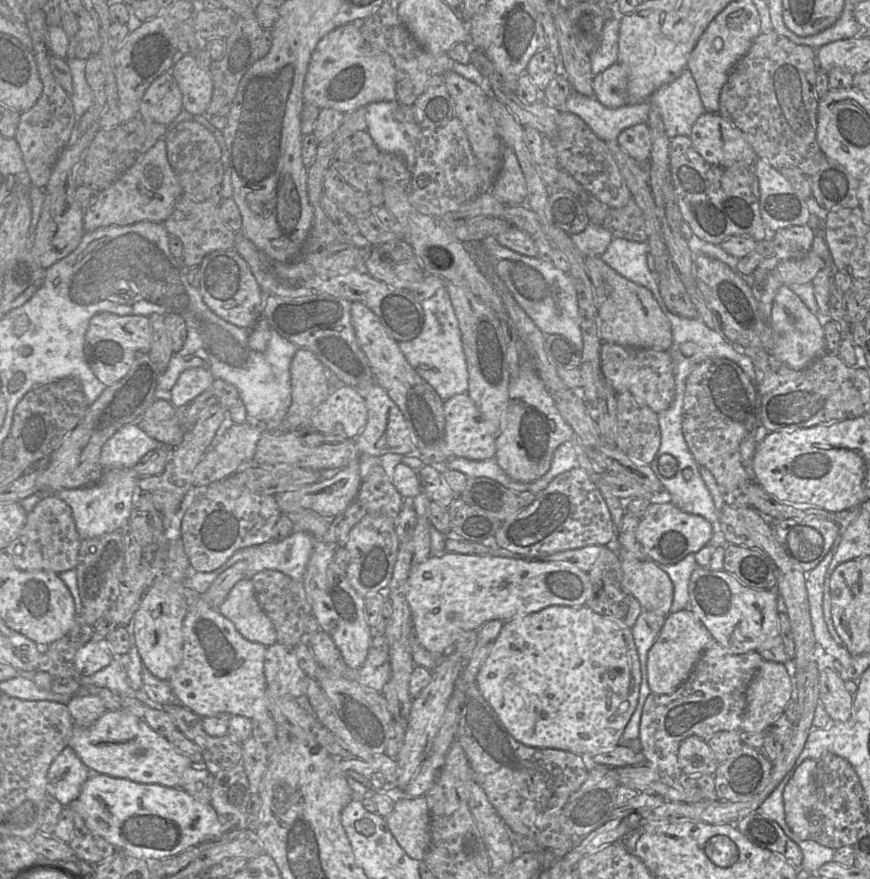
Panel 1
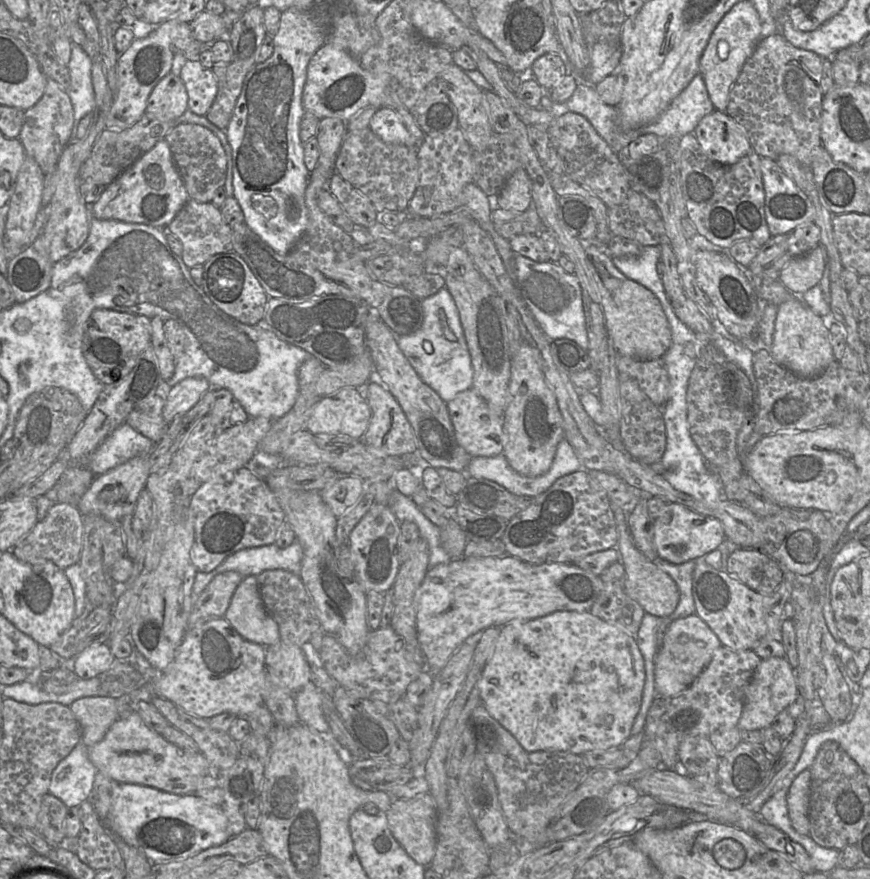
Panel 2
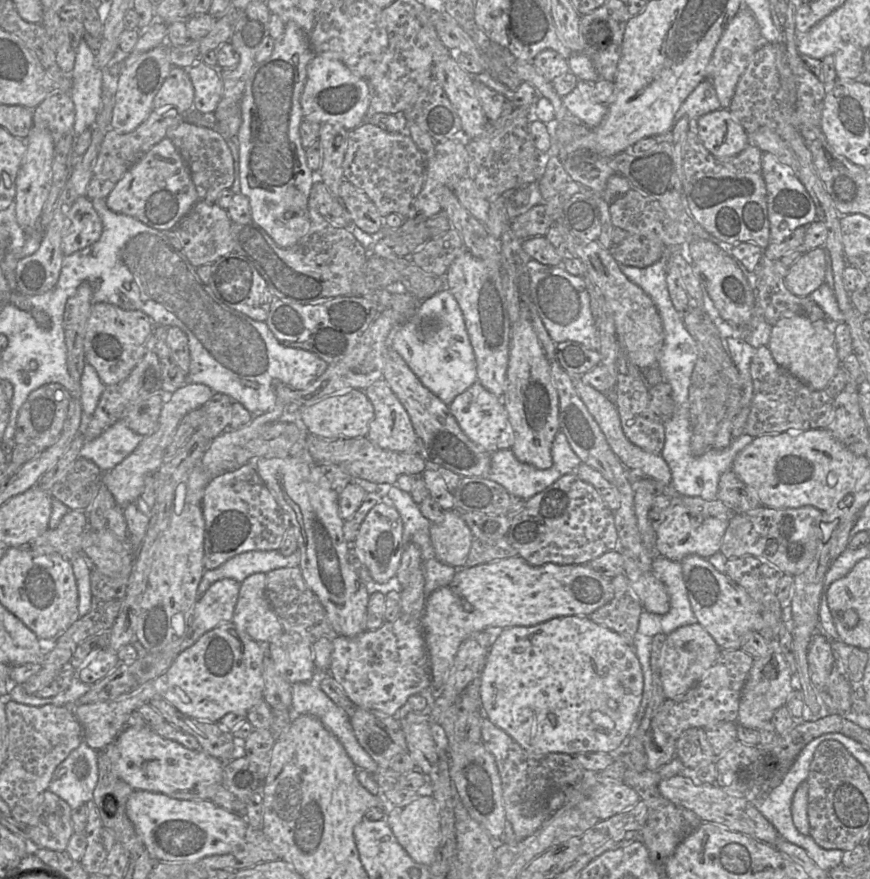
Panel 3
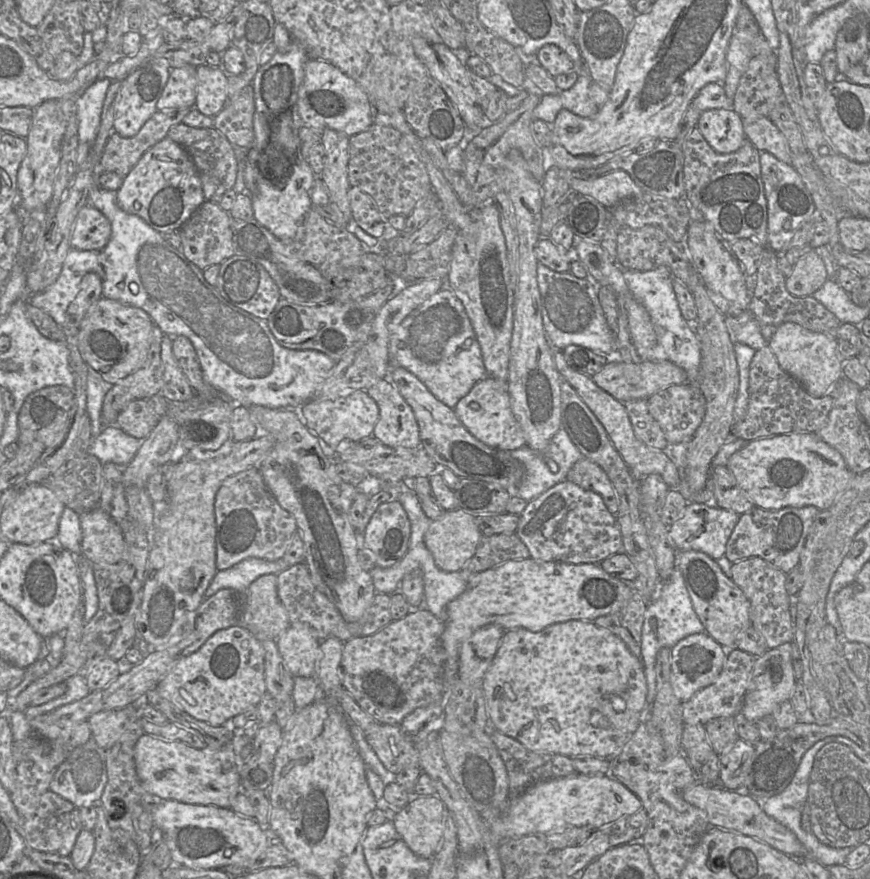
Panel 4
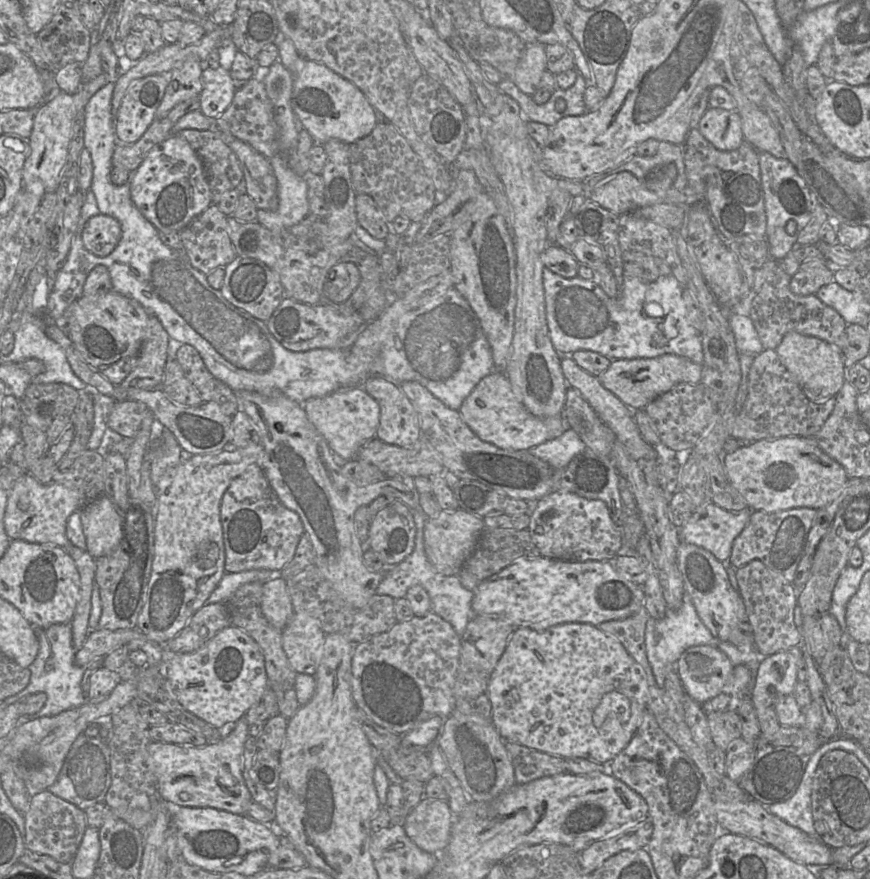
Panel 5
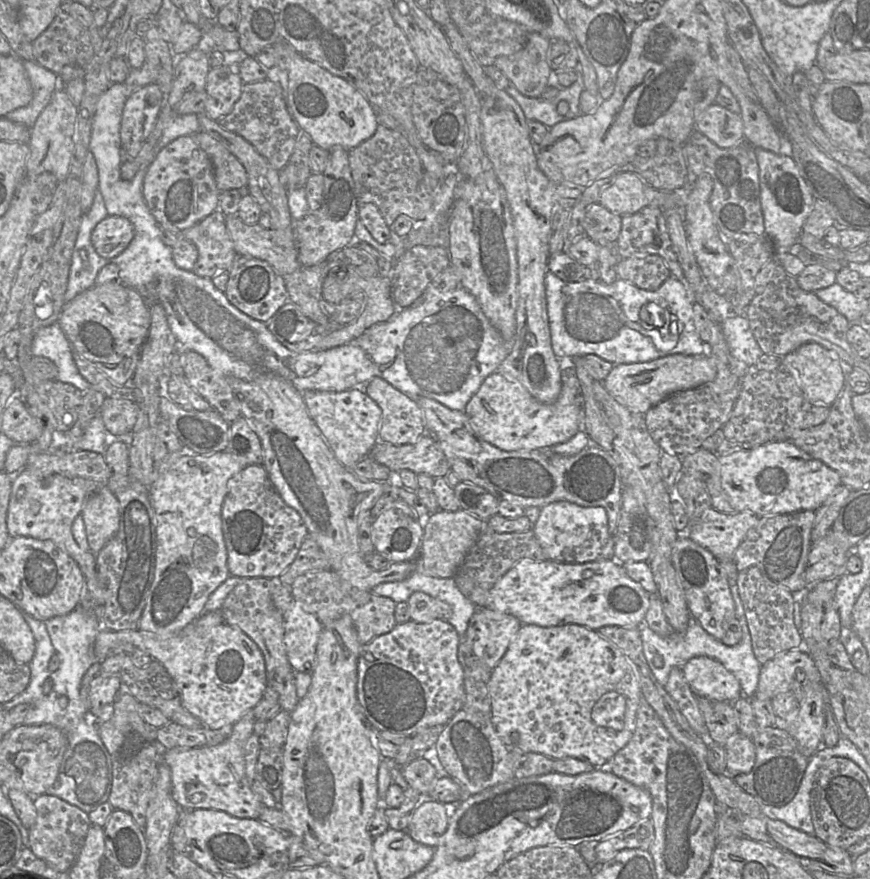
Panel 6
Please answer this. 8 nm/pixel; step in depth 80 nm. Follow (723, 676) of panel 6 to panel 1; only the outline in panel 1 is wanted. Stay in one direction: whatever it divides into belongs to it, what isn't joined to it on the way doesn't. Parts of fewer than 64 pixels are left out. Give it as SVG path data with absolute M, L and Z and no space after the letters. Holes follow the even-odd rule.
M690 609L669 613L648 652L647 681L651 693L656 695L674 693L689 677L703 651L712 641L714 639L709 631Z

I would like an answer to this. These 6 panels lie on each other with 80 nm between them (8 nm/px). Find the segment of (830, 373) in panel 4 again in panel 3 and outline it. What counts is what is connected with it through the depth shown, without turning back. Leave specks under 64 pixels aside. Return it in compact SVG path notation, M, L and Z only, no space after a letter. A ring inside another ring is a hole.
M804 316L782 318L772 327L768 343L768 349L775 362L816 391L825 389L841 366L833 327L830 319L827 320L811 321Z

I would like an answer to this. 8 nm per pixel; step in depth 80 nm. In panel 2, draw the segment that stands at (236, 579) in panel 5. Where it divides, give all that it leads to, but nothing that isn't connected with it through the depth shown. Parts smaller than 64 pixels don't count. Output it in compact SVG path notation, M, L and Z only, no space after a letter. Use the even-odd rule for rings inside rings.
M297 540L286 548L279 548L275 544L244 548L228 556L211 572L197 571L193 592L200 595L216 575L227 571L235 571L243 578L274 569L287 570L300 576L302 557L303 549Z

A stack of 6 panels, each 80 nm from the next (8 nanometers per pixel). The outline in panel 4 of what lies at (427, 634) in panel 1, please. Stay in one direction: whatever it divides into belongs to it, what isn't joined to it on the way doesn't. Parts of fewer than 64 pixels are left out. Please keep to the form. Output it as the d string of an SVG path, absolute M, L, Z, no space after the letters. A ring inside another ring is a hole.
M532 558L509 560L498 566L472 574L467 579L464 592L447 606L447 620L441 635L441 645L445 653L443 692L449 688L458 673L461 644L477 629L493 624L504 630L525 628L539 632L549 625L568 620L594 621L618 611L635 592L630 583L607 574L600 564L571 564L557 561L542 562Z

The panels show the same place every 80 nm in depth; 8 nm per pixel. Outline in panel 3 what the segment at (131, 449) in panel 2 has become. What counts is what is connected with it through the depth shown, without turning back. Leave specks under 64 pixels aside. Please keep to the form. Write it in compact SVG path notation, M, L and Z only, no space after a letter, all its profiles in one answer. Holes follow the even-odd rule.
M121 419L97 438L86 441L80 458L94 462L103 472L108 472L129 456L144 438Z

